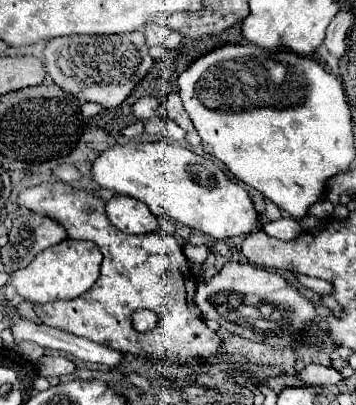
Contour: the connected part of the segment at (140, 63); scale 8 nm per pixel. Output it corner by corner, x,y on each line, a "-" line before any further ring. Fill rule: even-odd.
142,32
122,36
62,36
46,42
44,68
50,78
80,100
100,104
102,108
120,106
134,86
152,68
152,56

